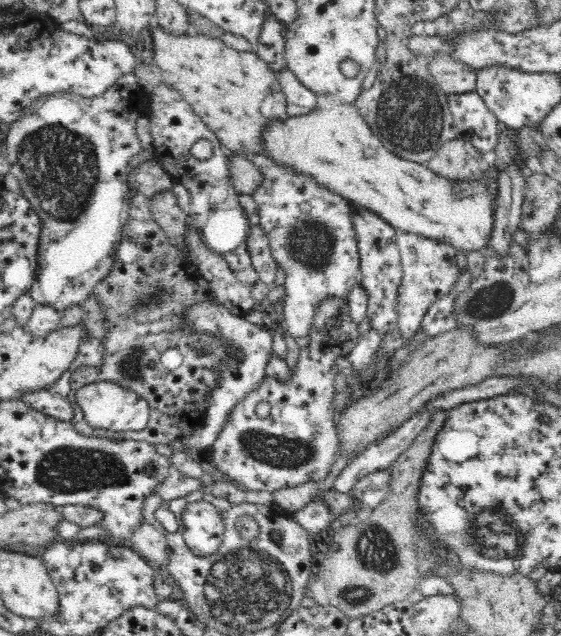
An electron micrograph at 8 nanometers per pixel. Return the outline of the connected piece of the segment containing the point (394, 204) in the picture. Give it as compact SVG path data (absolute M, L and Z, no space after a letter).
M324 101L316 111L313 110L307 115L289 117L285 122L283 122L283 120L272 121L272 124L269 124L262 133L262 140L264 141L266 155L269 155L273 161L290 167L303 175L313 177L319 185L330 189L333 193L344 197L351 203L373 210L373 213L377 213L377 216L381 217L381 219L385 220L385 222L389 223L389 225L393 226L399 232L414 233L415 235L423 236L427 239L449 244L453 246L457 252L461 251L465 255L472 254L474 251L482 253L483 249L485 249L489 243L488 239L495 225L494 207L496 206L496 195L498 194L498 183L496 183L498 169L493 169L491 171L491 177L485 175L485 177L481 177L481 179L471 179L471 181L445 181L443 177L431 173L431 171L425 169L423 165L417 165L417 163L413 163L413 161L405 161L405 159L401 159L398 155L387 151L387 149L383 147L383 143L379 141L379 138L375 137L375 134L371 131L370 125L357 111L353 102Z

